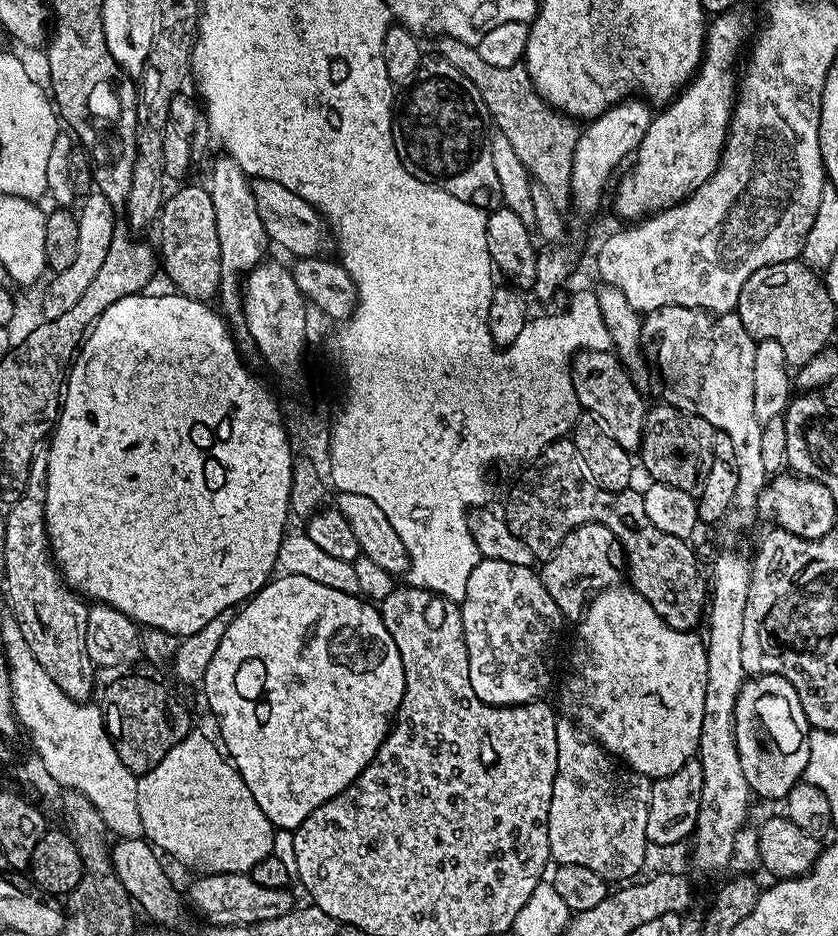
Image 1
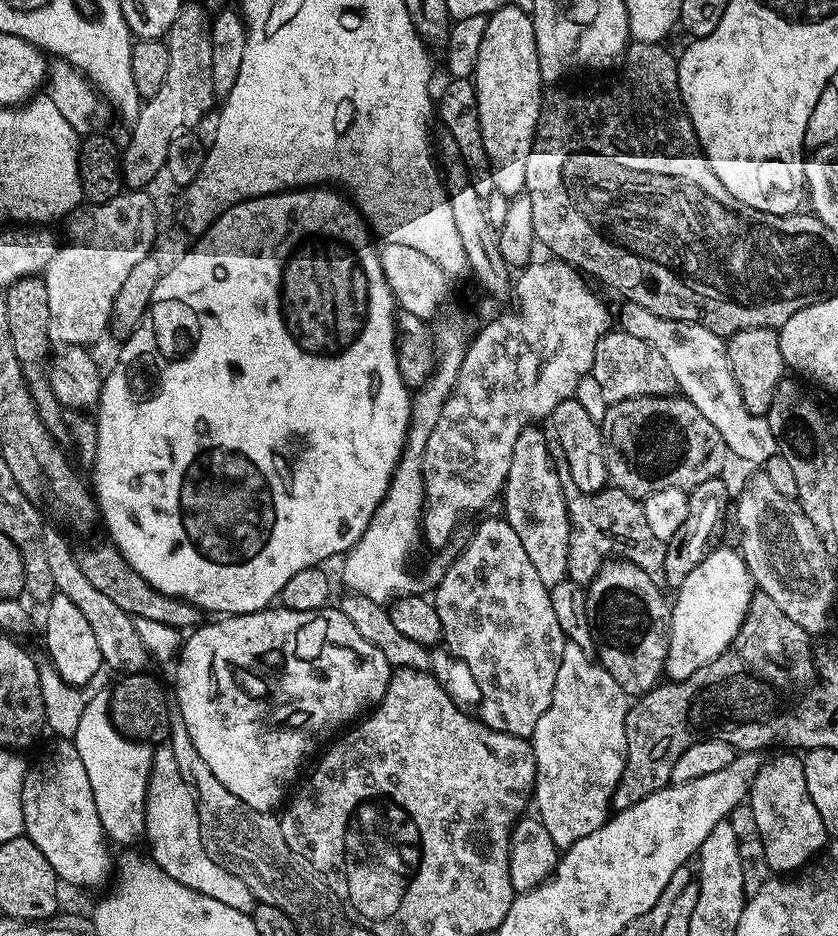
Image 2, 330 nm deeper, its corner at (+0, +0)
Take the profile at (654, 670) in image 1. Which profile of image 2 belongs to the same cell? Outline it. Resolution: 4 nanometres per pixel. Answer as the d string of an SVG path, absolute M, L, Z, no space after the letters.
M713 547L709 551L708 557L686 577L686 582L682 582L682 586L675 589L674 599L670 604L672 625L668 627L668 653L664 659L664 671L667 679L672 682L685 680L702 666L718 659L734 642L734 638L746 618L753 595L754 581L739 551L735 547Z

